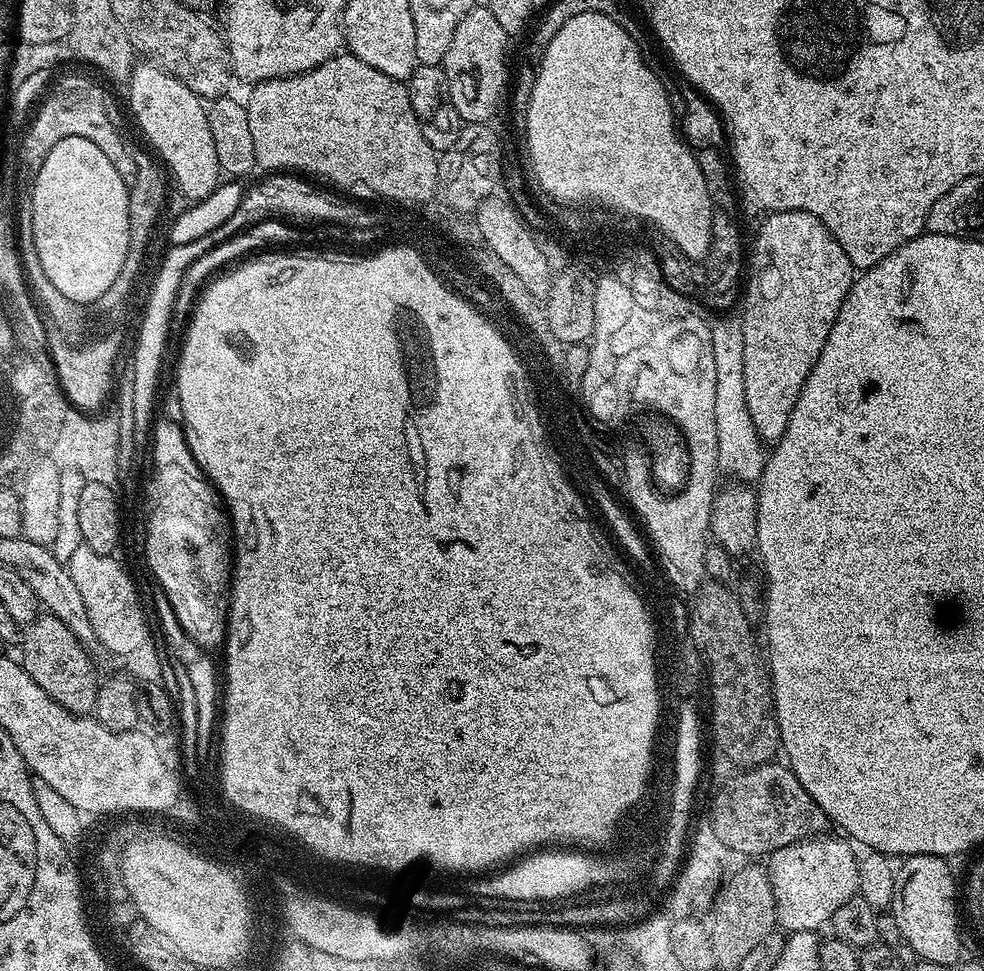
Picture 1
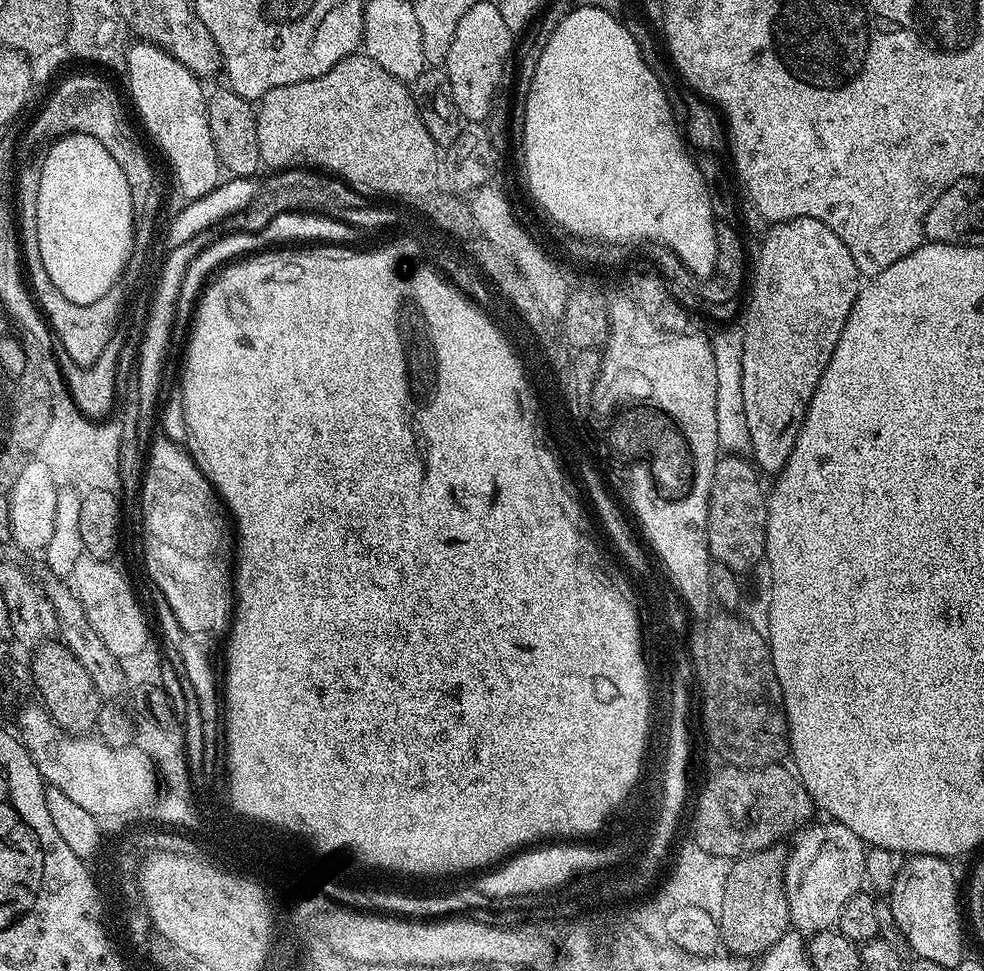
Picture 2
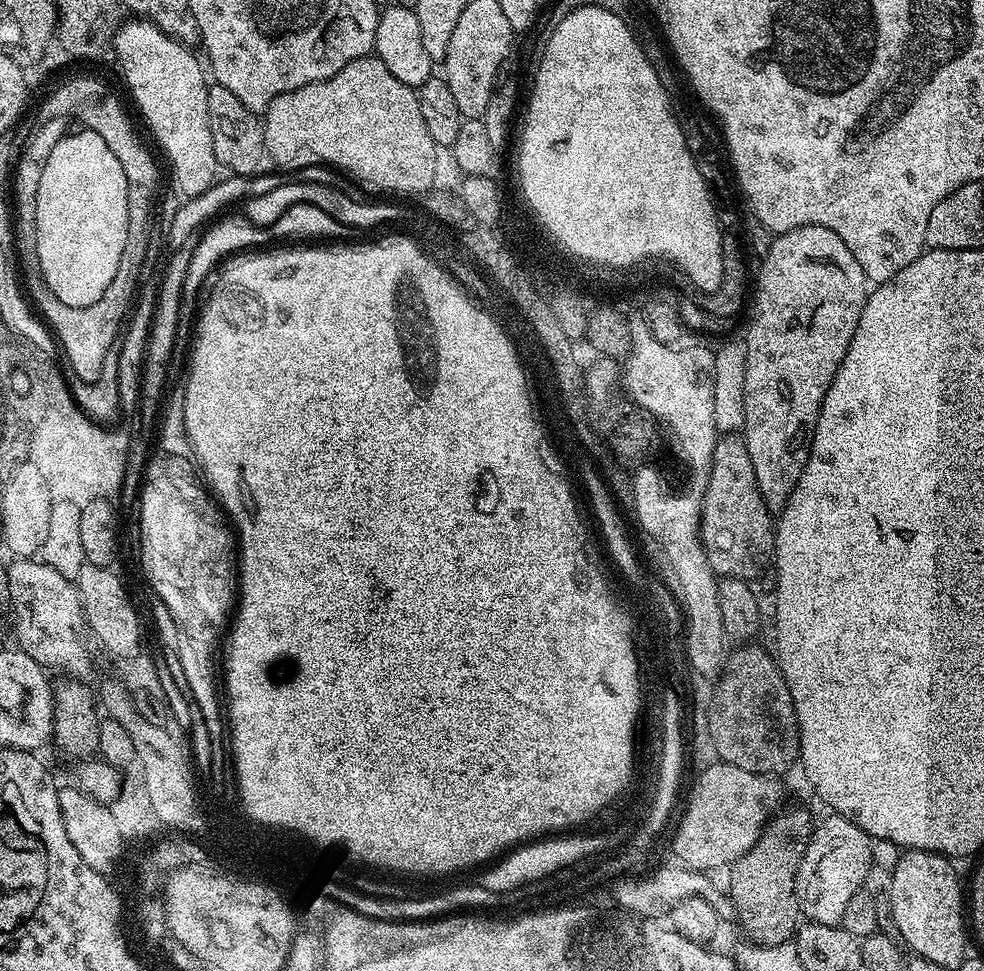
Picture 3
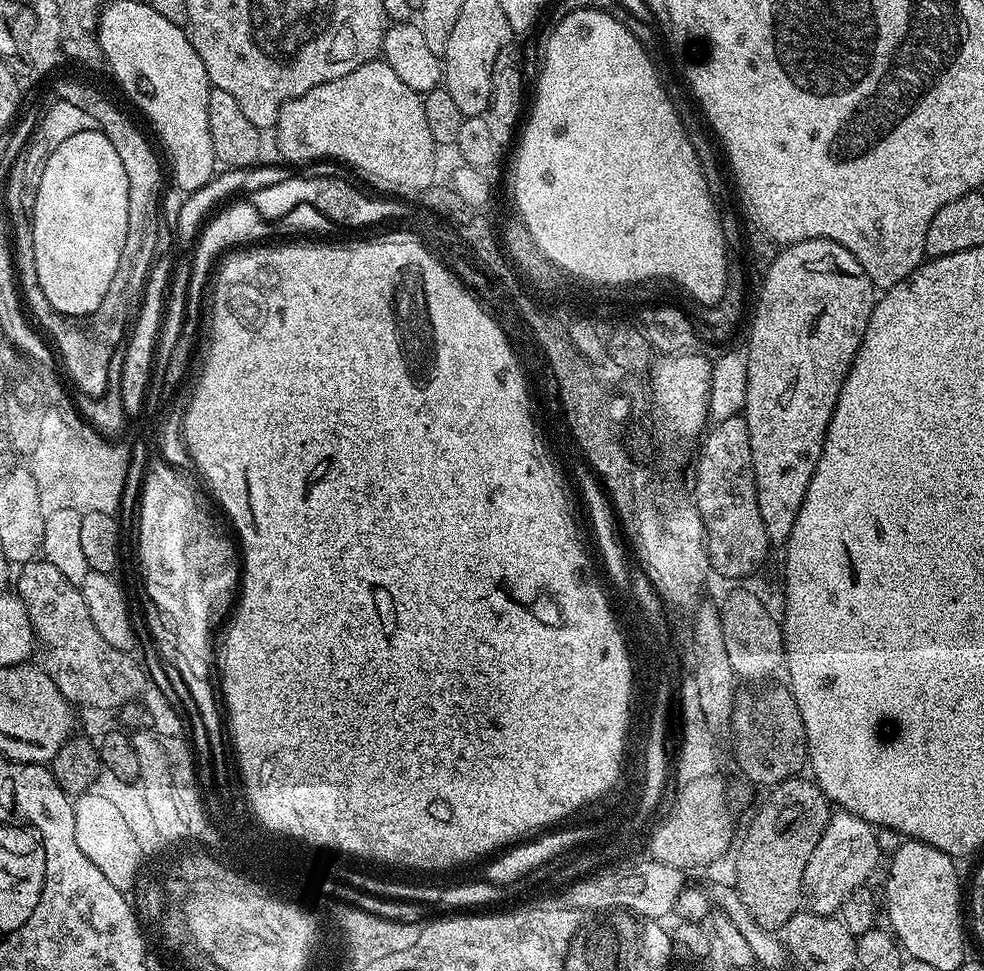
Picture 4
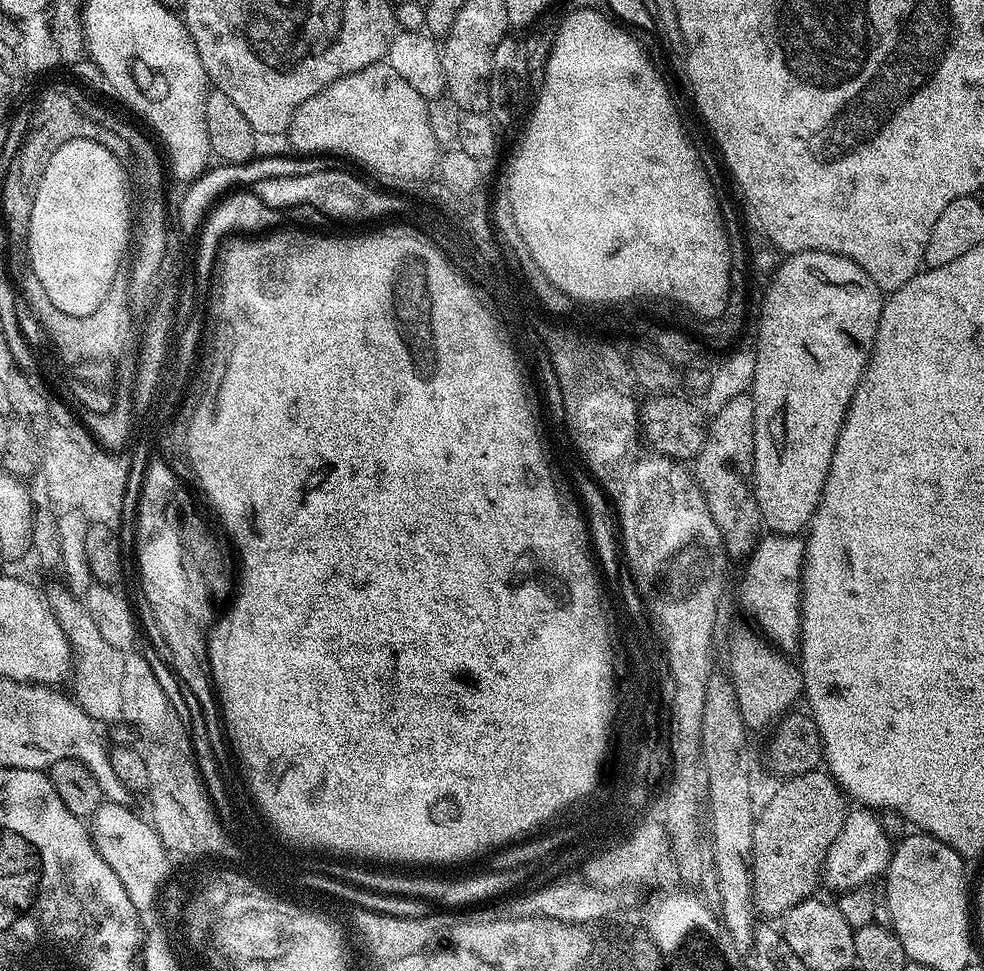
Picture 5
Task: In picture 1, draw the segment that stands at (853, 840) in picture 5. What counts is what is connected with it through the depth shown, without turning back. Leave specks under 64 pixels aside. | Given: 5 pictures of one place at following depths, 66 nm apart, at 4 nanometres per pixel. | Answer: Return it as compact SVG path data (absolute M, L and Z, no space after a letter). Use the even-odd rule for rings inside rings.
M830 835L796 841L792 845L782 846L767 857L766 867L776 903L776 922L785 933L820 930L823 924L825 927L831 921L838 906L850 902L850 898L858 895L857 849L843 835Z

